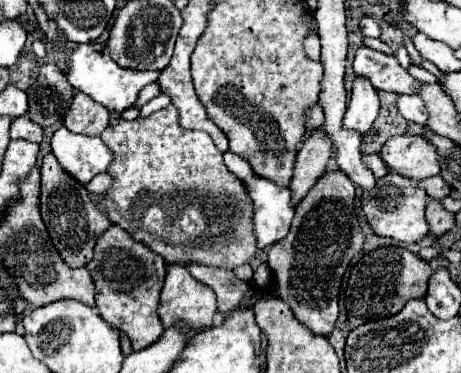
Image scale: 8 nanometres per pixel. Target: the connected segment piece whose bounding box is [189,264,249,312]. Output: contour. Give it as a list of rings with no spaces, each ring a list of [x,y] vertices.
[[[191,264],[189,272],[193,274],[193,278],[197,278],[201,284],[209,286],[217,294],[219,312],[235,310],[237,304],[241,304],[245,300],[245,296],[247,296],[249,284],[239,280],[231,270]]]

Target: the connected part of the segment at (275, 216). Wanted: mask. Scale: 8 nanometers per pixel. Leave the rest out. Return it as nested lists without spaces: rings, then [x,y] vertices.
[[[225,152],[225,164],[227,168],[245,184],[245,188],[249,190],[249,198],[253,202],[253,232],[257,238],[257,248],[267,248],[273,246],[275,242],[279,242],[281,238],[285,238],[285,234],[289,232],[291,220],[293,220],[293,206],[291,206],[291,190],[289,188],[281,188],[277,184],[273,184],[267,178],[257,178],[257,174],[253,174],[253,170],[249,168],[249,164],[245,164],[245,160],[241,160],[237,154],[233,152]]]

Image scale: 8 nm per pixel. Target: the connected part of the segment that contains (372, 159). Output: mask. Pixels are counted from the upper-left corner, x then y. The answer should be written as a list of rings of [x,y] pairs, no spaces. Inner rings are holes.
[[[369,154],[369,156],[363,156],[363,158],[365,158],[365,166],[371,168],[375,178],[381,178],[381,176],[385,176],[389,172],[389,168],[383,164],[383,160],[377,154]]]

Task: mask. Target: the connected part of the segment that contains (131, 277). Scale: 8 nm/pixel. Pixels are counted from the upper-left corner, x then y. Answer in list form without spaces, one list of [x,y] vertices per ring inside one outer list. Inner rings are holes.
[[[109,226],[109,230],[97,240],[93,262],[87,264],[87,270],[93,274],[97,288],[97,308],[105,322],[111,322],[115,330],[121,330],[129,336],[133,350],[151,346],[163,334],[161,320],[157,316],[159,294],[167,274],[167,266],[151,252],[147,246],[135,242],[119,226]]]

